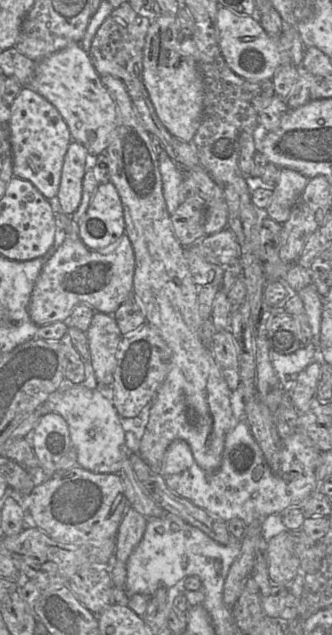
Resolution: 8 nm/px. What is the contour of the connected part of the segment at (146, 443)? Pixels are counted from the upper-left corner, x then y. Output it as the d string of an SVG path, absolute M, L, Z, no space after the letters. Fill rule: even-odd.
M108 74L100 75L100 77L117 108L116 128L105 154L109 158L110 181L116 187L123 204L125 234L129 237L134 249L133 294L144 310L146 322L159 332L171 352L167 376L149 407L148 422L140 440L138 454L152 470L160 472L168 446L175 439L181 439L188 443L196 463L203 470L214 471L221 464L225 437L239 421L232 412L231 390L228 388L212 352L203 346L200 339L202 320L198 309L199 287L189 270L184 256L184 247L179 243L173 231L170 214L163 196L158 154L153 148L151 135L140 121L122 80Z

